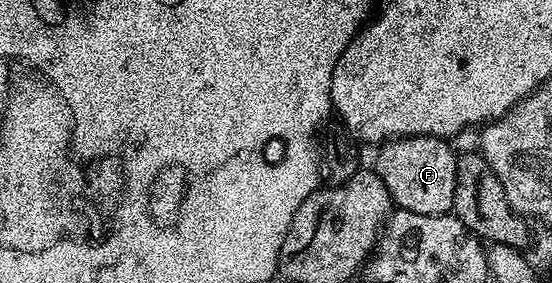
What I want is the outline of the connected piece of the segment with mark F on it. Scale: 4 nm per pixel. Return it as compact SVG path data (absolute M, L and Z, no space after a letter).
M404 136L400 140L387 140L377 149L378 177L388 186L391 199L403 212L415 212L425 216L444 216L454 207L456 178L458 177L458 156L440 136Z

